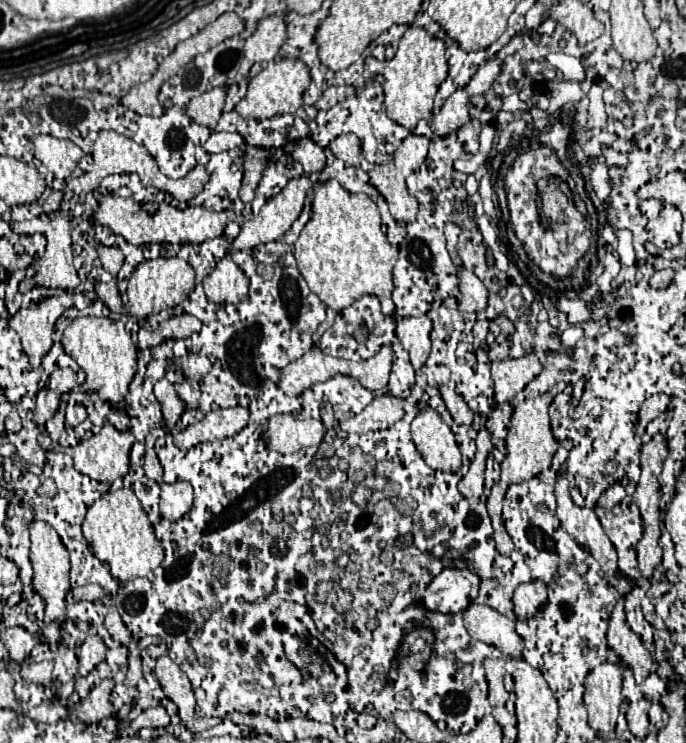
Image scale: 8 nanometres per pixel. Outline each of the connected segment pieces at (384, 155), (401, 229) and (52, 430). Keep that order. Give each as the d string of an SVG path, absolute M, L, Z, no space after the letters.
M363 76L354 78L354 86L358 85L357 93L339 102L327 111L316 109L315 103L308 100L299 109L298 116L309 126L311 138L323 150L326 150L330 143L338 135L354 133L362 141L362 154L366 160L375 165L384 165L391 161L394 152L411 132L404 126L390 120L384 108L384 92L382 87L382 76L376 76L366 83Z
M385 207L385 209L388 210L387 214L380 212L383 225L388 226L385 227L385 234L389 243L397 248L397 243L407 235L406 226L408 224L396 223L389 212L389 208Z
M63 403L61 405L61 408L52 418L52 423L49 423L49 436L55 441L58 440L61 432L65 431L64 413L65 413L65 404Z

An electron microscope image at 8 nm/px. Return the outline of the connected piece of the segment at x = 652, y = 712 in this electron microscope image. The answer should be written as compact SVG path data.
M646 696L645 698L652 702L648 713L650 725L652 727L658 727L663 722L665 709L659 704L658 700L653 700L653 698L647 698Z

